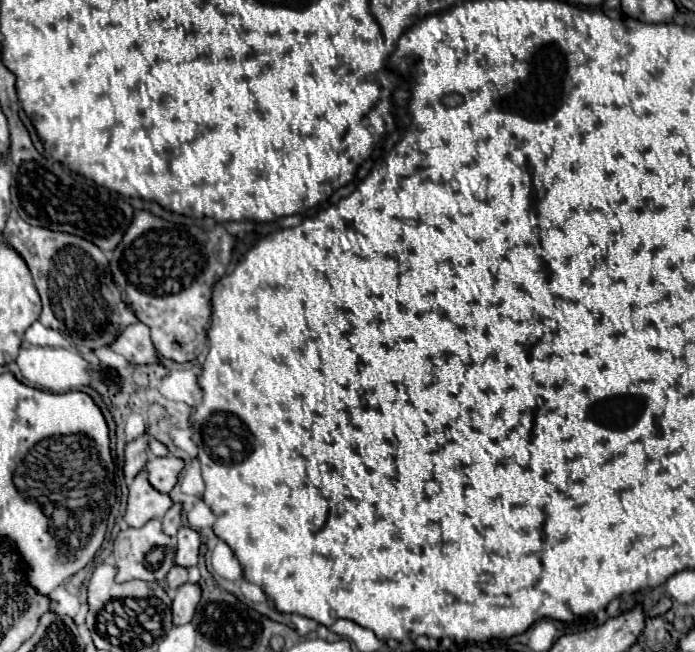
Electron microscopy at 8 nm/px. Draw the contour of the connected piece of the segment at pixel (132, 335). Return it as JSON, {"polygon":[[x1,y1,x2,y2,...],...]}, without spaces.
{"polygon":[[138,322,128,326,112,344,110,348,130,360,132,364,160,364,158,350,150,338,150,330,146,324]]}

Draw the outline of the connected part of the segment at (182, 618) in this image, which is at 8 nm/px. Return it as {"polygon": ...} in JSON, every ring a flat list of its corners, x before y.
{"polygon":[[186,582,182,588,178,588,178,594,174,596,174,604,172,604,174,624,186,624,192,620,200,596,202,596,202,590,198,584]]}

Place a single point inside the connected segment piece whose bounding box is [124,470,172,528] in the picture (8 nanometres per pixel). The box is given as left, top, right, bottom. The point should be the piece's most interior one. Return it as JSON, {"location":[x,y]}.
{"location":[144,503]}

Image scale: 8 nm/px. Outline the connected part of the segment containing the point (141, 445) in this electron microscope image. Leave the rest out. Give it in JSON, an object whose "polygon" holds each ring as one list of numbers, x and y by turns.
{"polygon":[[144,432,142,436,138,436,136,440,132,440,132,442,126,444,126,450,124,450,124,456,126,456,124,476,126,476,126,480,132,480,146,466,146,462,148,462,146,460,148,440,150,440,150,436]]}

